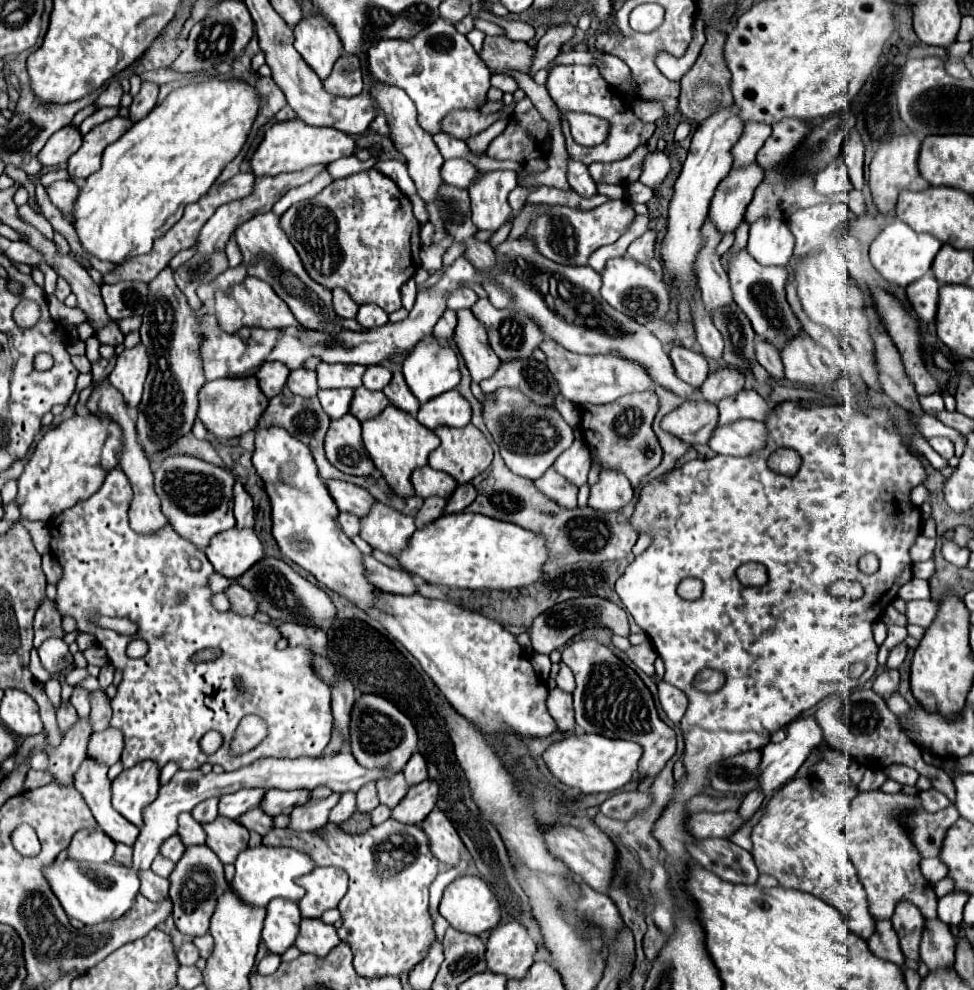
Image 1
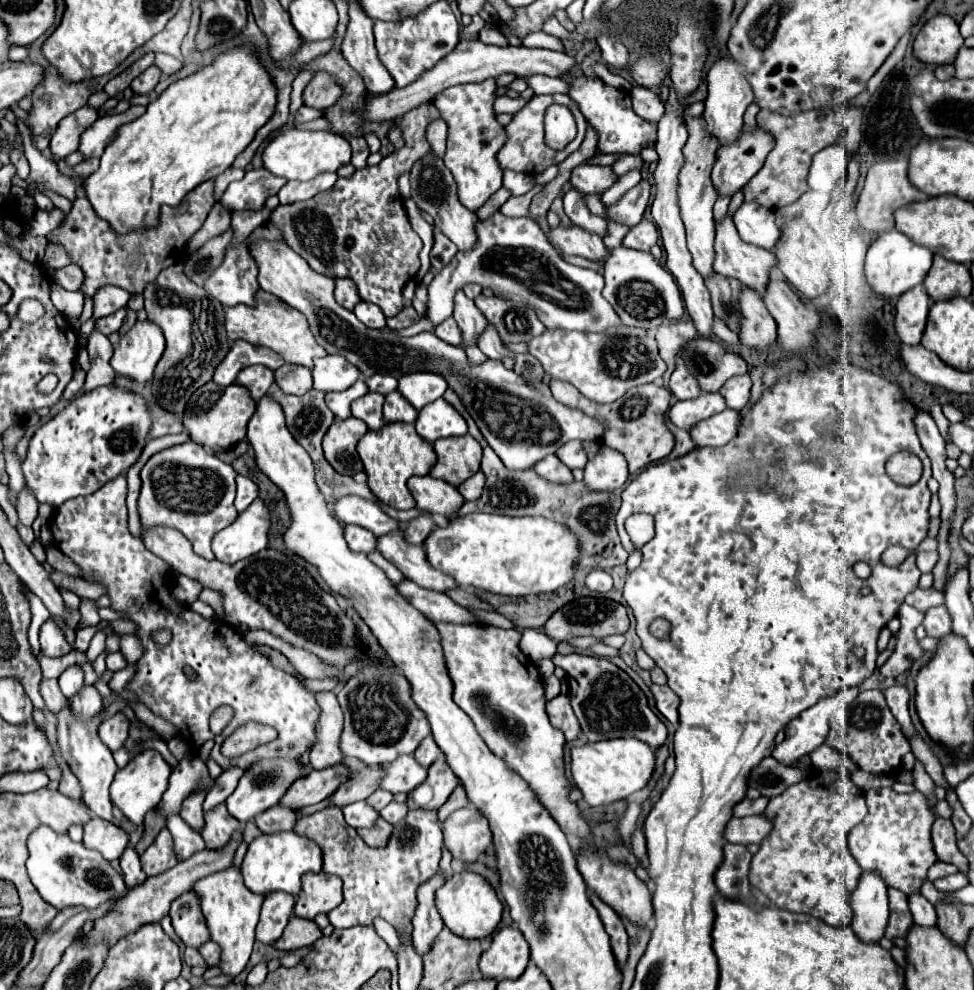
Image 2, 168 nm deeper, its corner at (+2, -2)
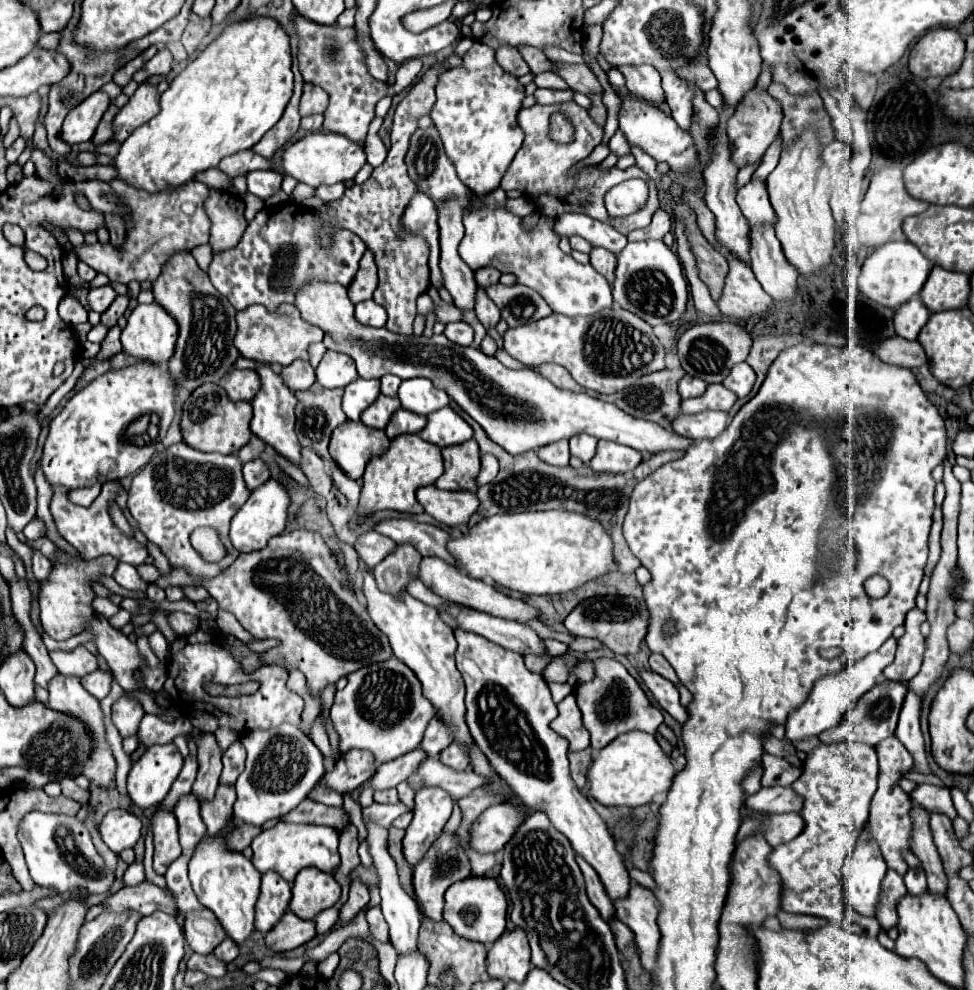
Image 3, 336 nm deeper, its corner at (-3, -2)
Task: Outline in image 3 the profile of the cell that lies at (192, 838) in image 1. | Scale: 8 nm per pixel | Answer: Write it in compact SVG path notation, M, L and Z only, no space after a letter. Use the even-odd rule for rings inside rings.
M202 732L198 738L194 738L196 746L198 746L198 776L196 782L192 786L192 792L198 798L212 798L216 788L218 788L218 780L220 780L220 772L222 772L222 750L216 742L214 734Z

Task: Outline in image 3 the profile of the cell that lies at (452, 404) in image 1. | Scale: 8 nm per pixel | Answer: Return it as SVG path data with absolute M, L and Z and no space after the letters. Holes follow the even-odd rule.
M450 406L428 416L426 428L420 432L420 436L426 442L432 442L440 448L462 444L462 442L470 440L472 434L474 434L472 428Z

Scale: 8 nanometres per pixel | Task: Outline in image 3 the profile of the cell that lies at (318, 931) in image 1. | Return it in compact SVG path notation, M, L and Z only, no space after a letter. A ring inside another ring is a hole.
M286 912L280 918L280 922L264 936L264 940L272 952L288 952L310 942L314 936L316 936L314 922L300 920L296 914Z

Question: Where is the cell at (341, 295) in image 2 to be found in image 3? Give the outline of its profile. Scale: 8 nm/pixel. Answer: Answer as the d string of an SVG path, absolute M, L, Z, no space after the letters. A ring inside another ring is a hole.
M370 250L364 252L360 260L360 270L354 278L354 282L348 286L348 298L358 304L362 300L370 300L372 292L376 290L378 276L376 276L376 264L374 264L374 254Z

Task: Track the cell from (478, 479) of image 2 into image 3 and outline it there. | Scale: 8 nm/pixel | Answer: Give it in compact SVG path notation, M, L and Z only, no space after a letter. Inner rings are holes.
M482 454L482 470L478 476L478 486L492 482L498 474L498 460L492 454Z

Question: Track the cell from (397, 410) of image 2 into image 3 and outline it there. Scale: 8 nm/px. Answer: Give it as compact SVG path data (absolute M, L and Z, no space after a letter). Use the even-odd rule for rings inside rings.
M398 410L396 416L392 416L390 424L386 426L386 436L394 440L400 434L418 434L426 426L424 416L412 416L412 412Z

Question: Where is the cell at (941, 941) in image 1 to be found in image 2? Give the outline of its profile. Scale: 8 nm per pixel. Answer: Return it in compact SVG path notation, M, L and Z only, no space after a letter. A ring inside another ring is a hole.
M909 896L913 922L919 926L937 926L937 912L923 896Z

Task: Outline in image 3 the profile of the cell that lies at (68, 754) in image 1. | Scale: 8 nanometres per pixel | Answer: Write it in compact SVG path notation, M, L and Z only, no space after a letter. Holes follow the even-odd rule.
M96 668L88 676L84 676L82 684L84 684L84 688L88 692L92 692L92 696L96 696L98 700L102 700L102 698L106 698L110 694L110 688L112 688L112 672L110 670Z

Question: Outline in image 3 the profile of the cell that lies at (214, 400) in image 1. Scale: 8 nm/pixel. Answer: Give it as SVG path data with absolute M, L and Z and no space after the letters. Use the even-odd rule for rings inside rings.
M202 384L196 388L190 398L184 402L182 412L182 438L188 446L200 452L220 452L220 454L236 454L244 444L248 444L252 406L248 402L230 402L226 392L218 384ZM220 396L220 402L218 402Z

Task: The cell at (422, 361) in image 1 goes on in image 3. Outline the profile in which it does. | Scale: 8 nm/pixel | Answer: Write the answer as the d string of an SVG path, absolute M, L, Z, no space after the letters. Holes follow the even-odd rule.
M428 378L404 380L400 384L398 398L400 398L404 410L420 414L420 416L428 416L450 404L448 394L440 388L434 388L434 384Z

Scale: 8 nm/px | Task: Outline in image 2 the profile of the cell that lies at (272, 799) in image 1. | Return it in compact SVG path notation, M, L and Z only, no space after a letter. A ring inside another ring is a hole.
M339 764L339 768L325 768L325 770L313 770L307 776L295 780L287 792L281 796L279 806L283 808L303 808L317 804L331 796L335 788L347 780L347 768Z

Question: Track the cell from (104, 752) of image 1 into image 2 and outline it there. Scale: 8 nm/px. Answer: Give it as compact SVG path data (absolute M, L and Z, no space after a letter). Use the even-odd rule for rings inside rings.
M117 712L113 718L105 720L101 726L99 726L99 738L101 742L111 750L111 752L117 752L121 746L123 746L123 740L129 736L129 720Z

